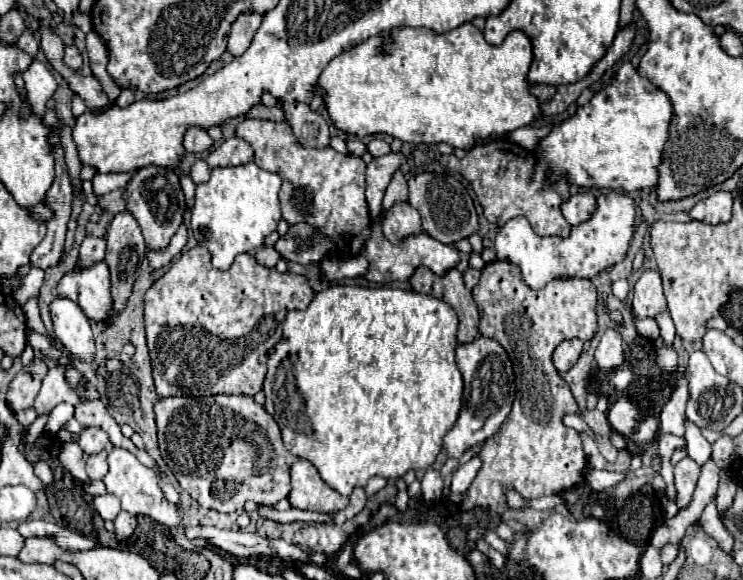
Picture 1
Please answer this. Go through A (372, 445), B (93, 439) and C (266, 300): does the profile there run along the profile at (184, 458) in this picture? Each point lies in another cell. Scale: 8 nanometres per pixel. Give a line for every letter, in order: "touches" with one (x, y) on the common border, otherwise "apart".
A: touches (280, 432)
B: apart
C: touches (206, 396)

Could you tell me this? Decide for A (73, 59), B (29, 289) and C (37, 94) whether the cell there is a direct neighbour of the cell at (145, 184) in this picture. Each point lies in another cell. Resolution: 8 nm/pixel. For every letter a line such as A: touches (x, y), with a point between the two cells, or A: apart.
A: apart
B: apart
C: apart

